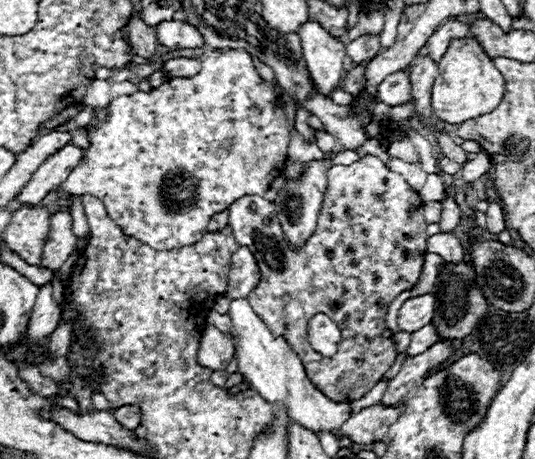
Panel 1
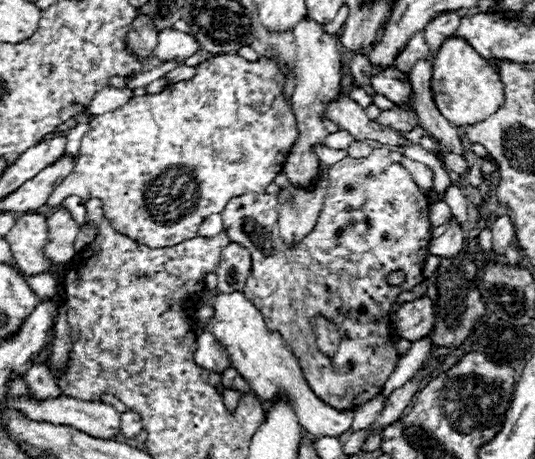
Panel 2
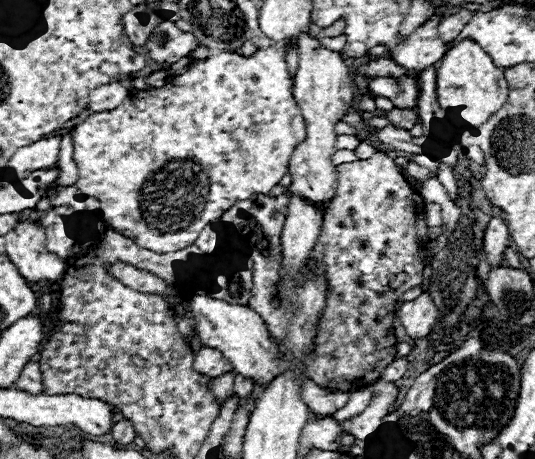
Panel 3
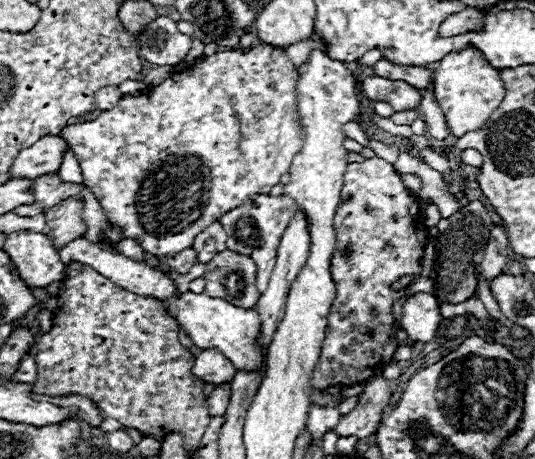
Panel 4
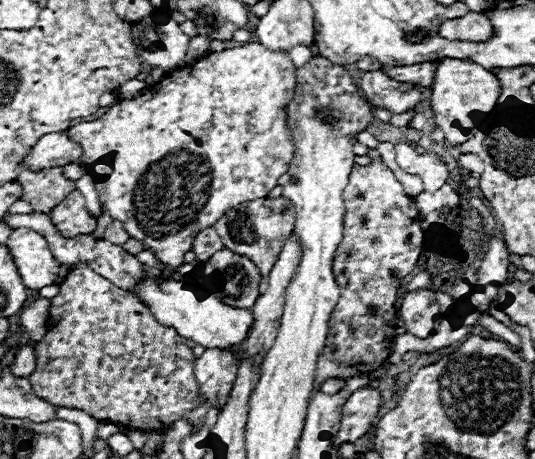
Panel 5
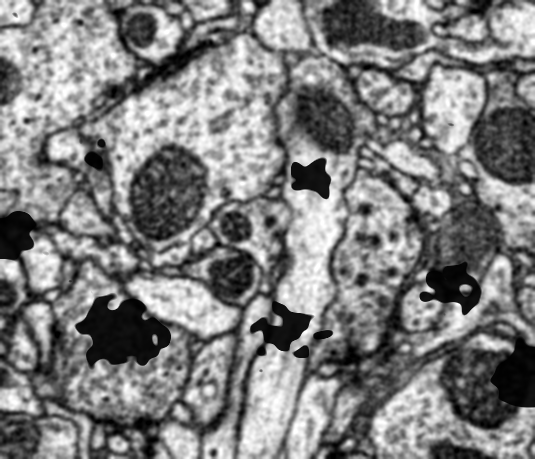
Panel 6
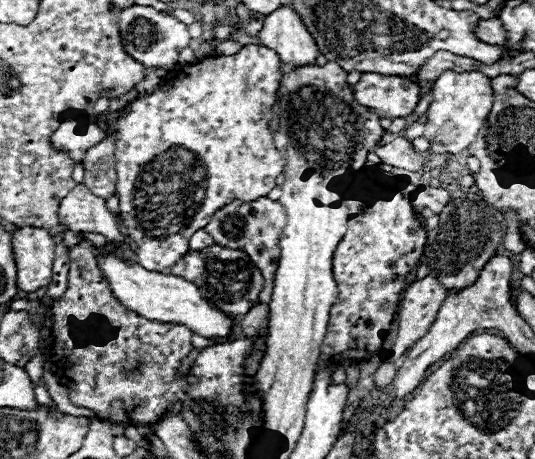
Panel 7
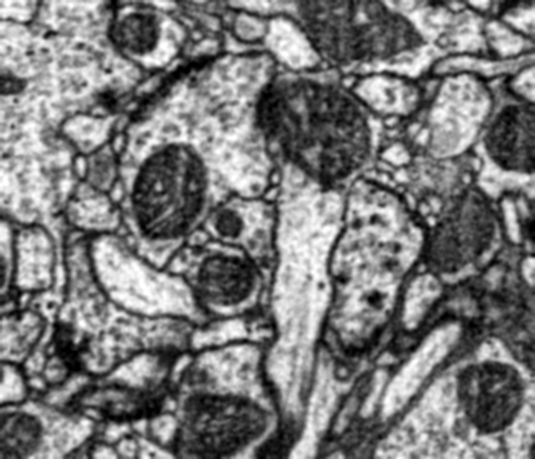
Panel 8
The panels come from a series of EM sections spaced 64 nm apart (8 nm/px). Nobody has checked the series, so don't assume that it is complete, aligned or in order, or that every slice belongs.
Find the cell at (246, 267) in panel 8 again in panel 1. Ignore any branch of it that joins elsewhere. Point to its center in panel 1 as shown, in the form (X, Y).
(245, 272)

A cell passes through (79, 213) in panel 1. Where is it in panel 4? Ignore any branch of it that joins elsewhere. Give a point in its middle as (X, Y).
(49, 191)

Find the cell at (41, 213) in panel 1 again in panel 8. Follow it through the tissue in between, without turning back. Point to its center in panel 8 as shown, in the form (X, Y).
(34, 251)

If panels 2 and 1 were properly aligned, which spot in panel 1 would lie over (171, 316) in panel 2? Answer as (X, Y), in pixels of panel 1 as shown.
(173, 320)

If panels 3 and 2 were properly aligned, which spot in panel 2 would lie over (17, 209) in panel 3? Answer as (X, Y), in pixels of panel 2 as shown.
(22, 209)

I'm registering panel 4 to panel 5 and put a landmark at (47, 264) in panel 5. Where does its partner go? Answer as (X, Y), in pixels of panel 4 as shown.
(47, 264)

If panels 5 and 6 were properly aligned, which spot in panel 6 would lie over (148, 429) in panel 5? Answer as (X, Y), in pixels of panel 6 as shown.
(142, 428)

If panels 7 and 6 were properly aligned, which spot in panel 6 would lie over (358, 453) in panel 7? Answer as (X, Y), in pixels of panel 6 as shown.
(351, 438)

